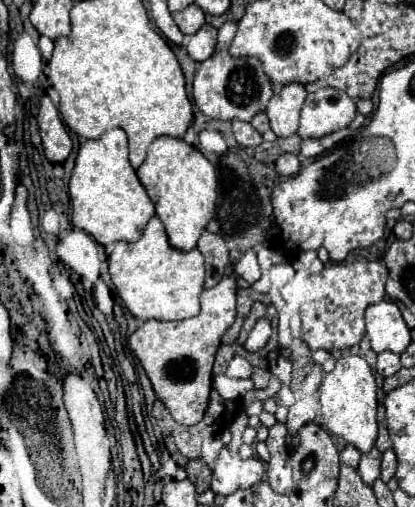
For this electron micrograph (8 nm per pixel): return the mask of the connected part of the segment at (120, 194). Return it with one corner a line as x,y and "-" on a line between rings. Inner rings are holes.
112,128
106,134
102,134
96,140
86,140
78,152
76,166
70,176
70,202
72,202
72,224
86,230
94,236
94,240
102,246
108,246
112,242
136,242
148,224
148,220
156,214
154,204
150,202
144,186
136,178
136,170
128,162
128,140
126,132
122,128

